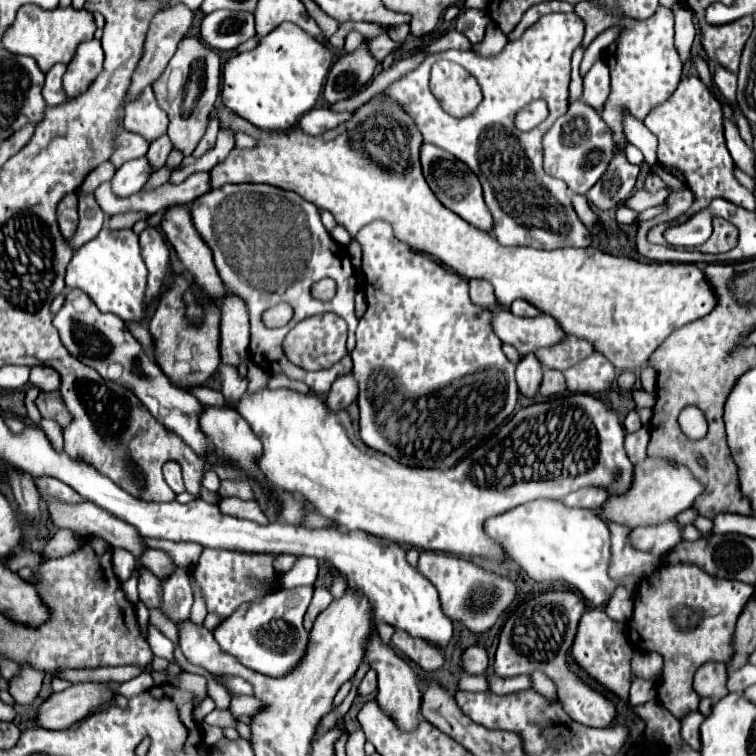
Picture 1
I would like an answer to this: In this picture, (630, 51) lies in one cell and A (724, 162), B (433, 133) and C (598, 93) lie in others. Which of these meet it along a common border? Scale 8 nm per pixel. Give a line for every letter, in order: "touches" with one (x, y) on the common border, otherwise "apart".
A: touches (663, 101)
B: touches (584, 25)
C: touches (609, 82)

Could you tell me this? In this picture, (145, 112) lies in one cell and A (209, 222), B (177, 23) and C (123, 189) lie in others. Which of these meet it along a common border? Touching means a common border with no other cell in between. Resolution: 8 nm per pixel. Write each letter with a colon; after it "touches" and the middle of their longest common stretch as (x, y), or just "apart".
A: apart
B: touches (138, 94)
C: apart

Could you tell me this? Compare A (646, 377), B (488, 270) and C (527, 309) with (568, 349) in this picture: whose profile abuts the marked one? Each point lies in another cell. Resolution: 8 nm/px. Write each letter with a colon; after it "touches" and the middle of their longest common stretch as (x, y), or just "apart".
A: apart
B: touches (582, 338)
C: apart

